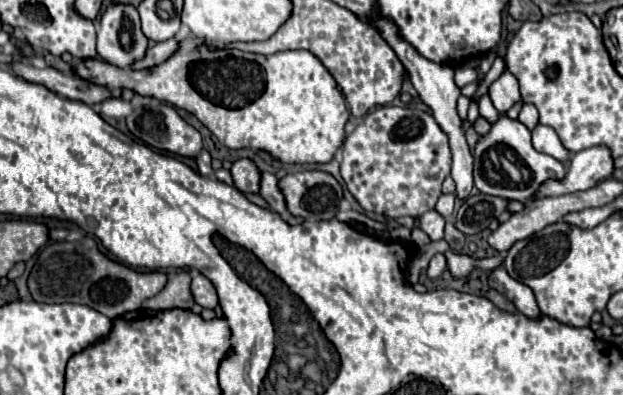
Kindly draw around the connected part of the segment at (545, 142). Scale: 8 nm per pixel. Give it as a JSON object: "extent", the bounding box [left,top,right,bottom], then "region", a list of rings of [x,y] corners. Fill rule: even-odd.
{"extent":[532,125,570,163],"region":[[[536,125],[536,129],[532,131],[532,145],[536,151],[546,153],[554,159],[558,159],[560,163],[566,163],[570,159],[570,151],[562,145],[562,141],[558,139],[558,133],[554,133],[554,129],[546,127],[546,125]]]}

